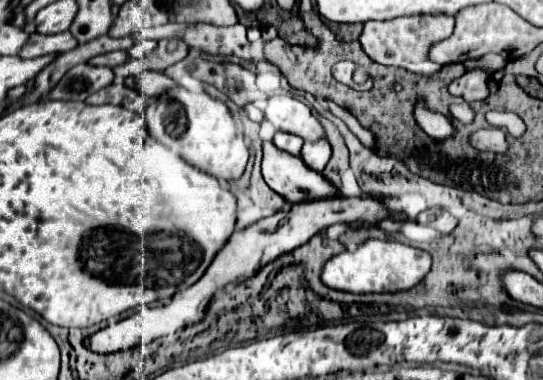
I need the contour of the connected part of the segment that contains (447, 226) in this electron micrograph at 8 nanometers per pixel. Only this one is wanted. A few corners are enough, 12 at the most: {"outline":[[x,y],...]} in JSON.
{"outline":[[449,212],[439,214],[435,220],[423,220],[421,224],[435,228],[441,234],[457,226],[457,218]]}

